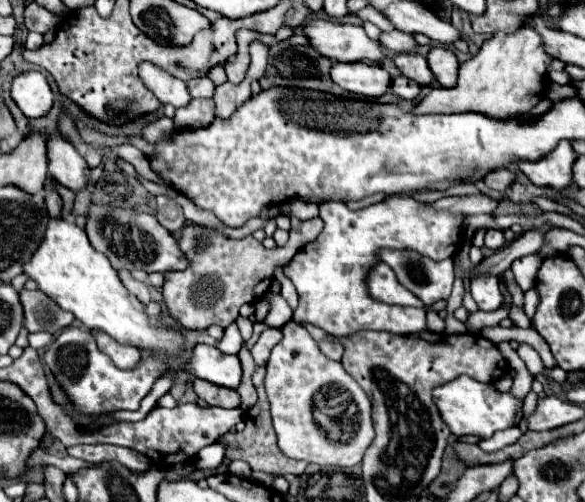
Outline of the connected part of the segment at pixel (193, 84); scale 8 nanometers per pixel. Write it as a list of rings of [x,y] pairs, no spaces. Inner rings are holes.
[[[196,77],[186,81],[188,93],[192,97],[212,97],[214,95],[214,83],[208,77]]]

